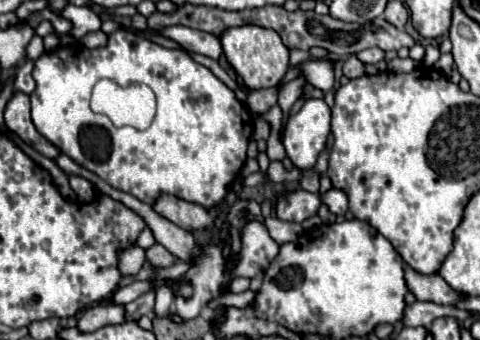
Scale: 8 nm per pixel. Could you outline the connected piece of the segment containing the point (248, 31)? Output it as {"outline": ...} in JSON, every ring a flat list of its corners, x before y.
{"outline":[[242,25,242,27,224,29,218,39,220,39,220,45,224,49,224,55,230,67,244,79,244,83,250,89,276,87,276,83,284,77,284,73,290,67,288,49,276,31,270,31,258,25]]}

